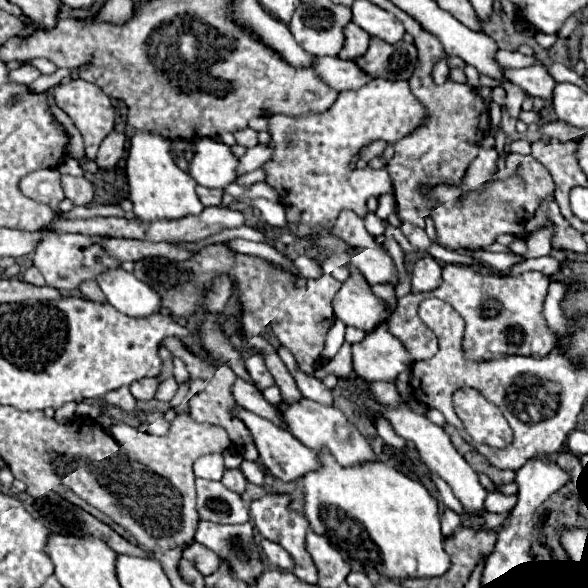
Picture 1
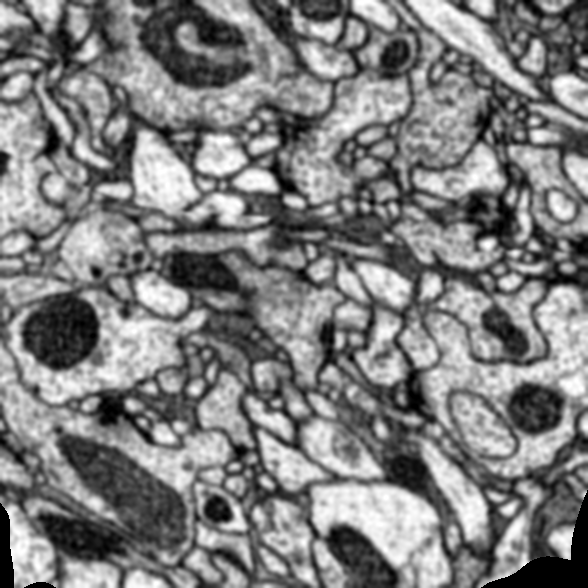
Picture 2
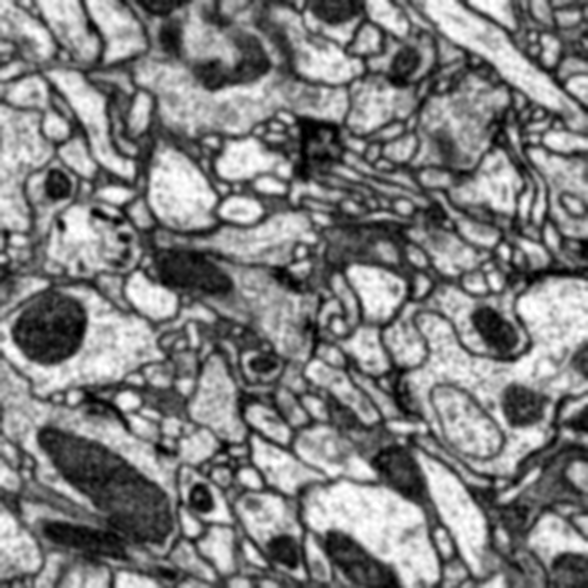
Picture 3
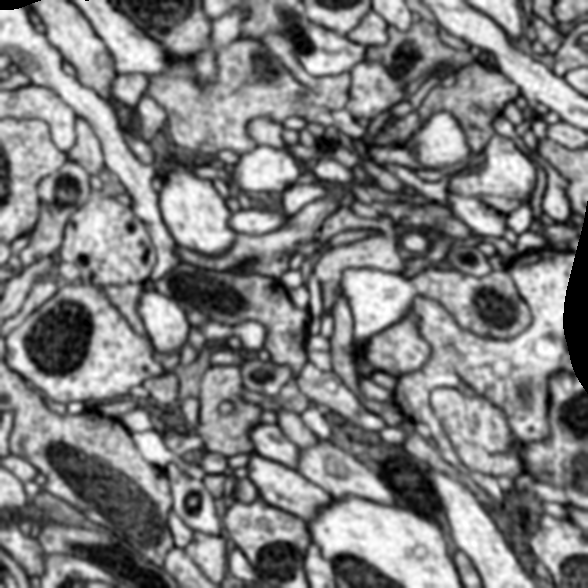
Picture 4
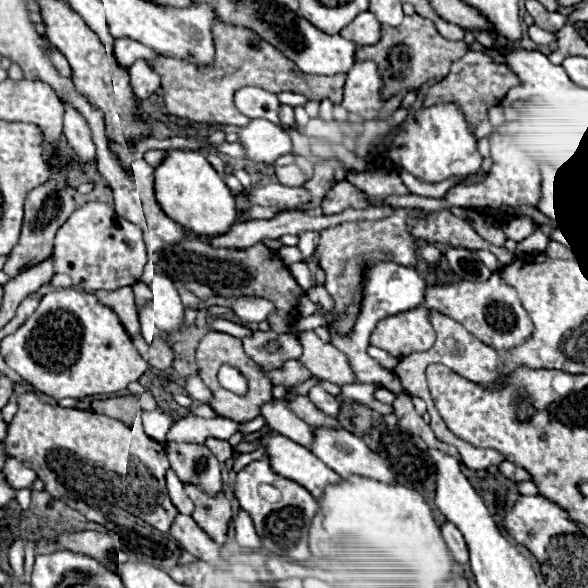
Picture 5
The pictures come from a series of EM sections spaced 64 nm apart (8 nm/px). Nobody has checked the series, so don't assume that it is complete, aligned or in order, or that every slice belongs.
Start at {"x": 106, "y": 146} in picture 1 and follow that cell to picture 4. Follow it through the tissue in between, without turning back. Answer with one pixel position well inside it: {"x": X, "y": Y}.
{"x": 152, "y": 115}

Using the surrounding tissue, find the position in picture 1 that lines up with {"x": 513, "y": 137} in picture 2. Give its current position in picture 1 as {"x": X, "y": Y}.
{"x": 515, "y": 147}

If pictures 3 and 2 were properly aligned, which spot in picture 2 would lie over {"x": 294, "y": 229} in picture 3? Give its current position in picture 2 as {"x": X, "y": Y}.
{"x": 308, "y": 232}

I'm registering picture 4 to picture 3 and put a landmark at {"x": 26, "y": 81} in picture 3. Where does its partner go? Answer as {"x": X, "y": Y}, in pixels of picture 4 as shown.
{"x": 31, "y": 94}

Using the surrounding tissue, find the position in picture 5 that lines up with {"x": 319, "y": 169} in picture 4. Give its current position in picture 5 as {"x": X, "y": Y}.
{"x": 315, "y": 149}

